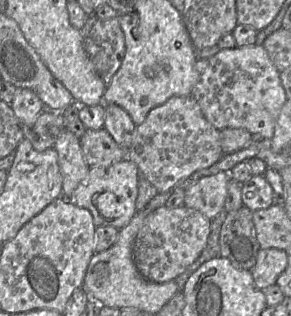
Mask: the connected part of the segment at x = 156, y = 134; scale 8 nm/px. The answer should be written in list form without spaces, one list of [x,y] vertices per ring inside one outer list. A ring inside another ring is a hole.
[[[173,96],[164,104],[152,109],[145,121],[136,126],[127,158],[137,165],[159,193],[171,192],[178,182],[194,172],[210,167],[224,156],[219,131],[204,117],[193,96]]]

